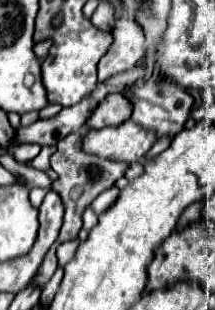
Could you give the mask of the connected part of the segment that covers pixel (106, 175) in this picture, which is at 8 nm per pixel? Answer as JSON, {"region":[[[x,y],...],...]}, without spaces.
{"region":[[[75,130],[71,132],[69,136],[65,136],[63,140],[59,140],[57,144],[57,152],[51,156],[51,168],[57,172],[57,180],[53,182],[53,190],[61,196],[63,200],[63,208],[65,208],[65,218],[63,218],[63,226],[61,226],[61,232],[59,232],[59,240],[55,242],[55,246],[47,252],[43,264],[39,266],[37,270],[37,276],[35,276],[35,282],[39,286],[43,286],[51,276],[53,272],[57,270],[57,258],[55,258],[55,248],[57,244],[61,242],[67,242],[67,240],[75,240],[79,230],[81,230],[81,214],[83,210],[107,188],[111,188],[115,184],[117,178],[123,176],[123,172],[127,170],[127,164],[123,162],[111,162],[111,160],[105,160],[105,158],[99,158],[99,156],[93,156],[93,154],[87,154],[83,150],[83,130]]]}

